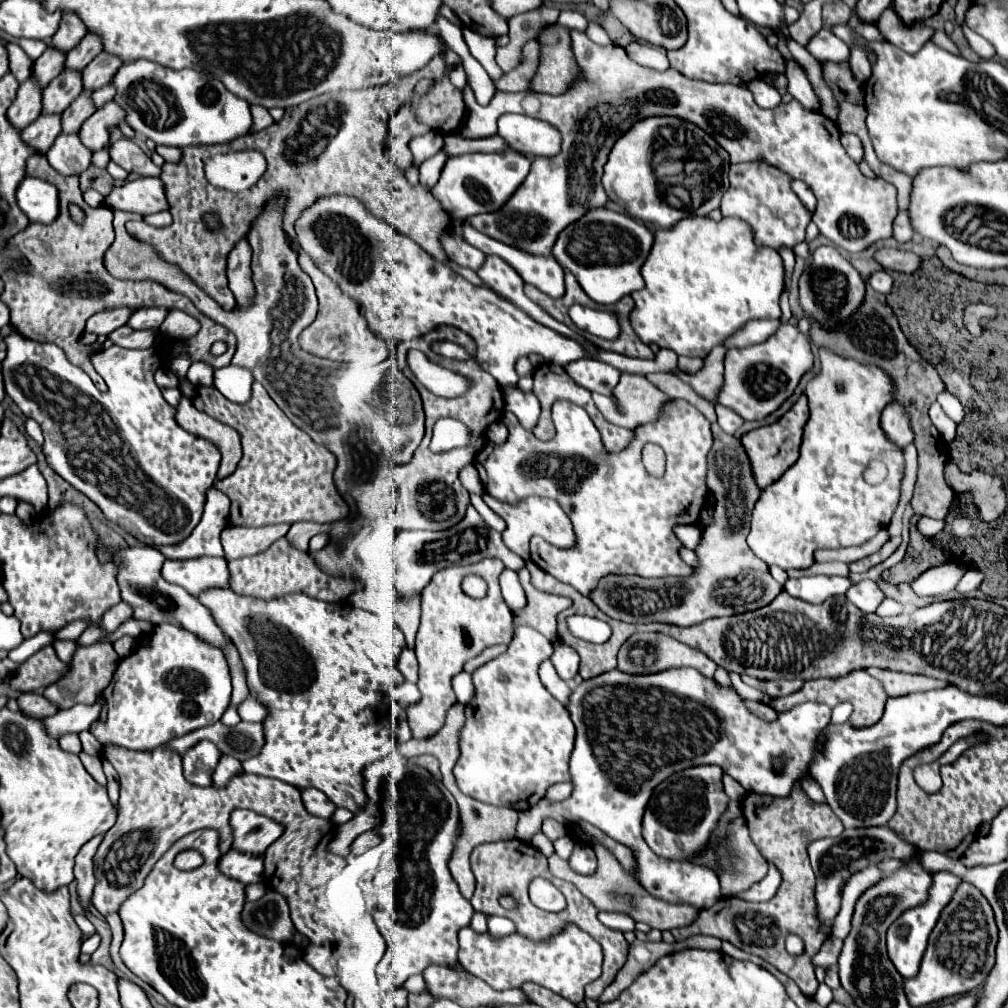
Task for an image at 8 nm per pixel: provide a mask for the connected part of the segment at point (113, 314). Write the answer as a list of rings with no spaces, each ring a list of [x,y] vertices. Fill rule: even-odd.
[[[112,309],[95,313],[87,319],[85,331],[107,336],[111,331],[124,326],[131,313],[133,313],[133,309]]]

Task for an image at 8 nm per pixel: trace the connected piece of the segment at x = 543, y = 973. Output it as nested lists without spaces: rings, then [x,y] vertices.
[[[469,927],[459,929],[459,963],[475,977],[489,983],[493,989],[511,989],[521,983],[533,981],[553,993],[569,999],[571,1003],[583,1001],[585,985],[601,975],[603,953],[599,943],[577,927],[567,927],[551,941],[533,943],[519,933],[503,939],[493,939],[489,933],[479,935]]]

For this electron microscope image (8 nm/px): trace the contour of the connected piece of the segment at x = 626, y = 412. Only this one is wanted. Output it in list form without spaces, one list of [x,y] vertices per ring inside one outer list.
[[[625,375],[615,387],[613,397],[593,393],[593,401],[603,417],[615,425],[635,429],[649,419],[655,419],[661,405],[669,401],[653,383],[639,375]]]

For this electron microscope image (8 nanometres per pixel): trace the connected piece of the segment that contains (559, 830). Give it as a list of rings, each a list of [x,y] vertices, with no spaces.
[[[547,818],[542,823],[541,831],[543,831],[551,841],[555,841],[555,839],[559,839],[559,837],[565,835],[565,825],[555,819]]]

